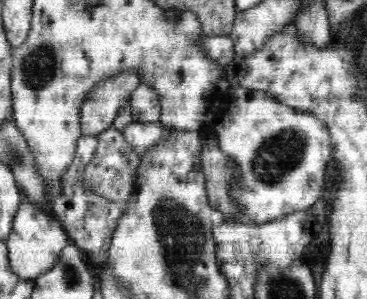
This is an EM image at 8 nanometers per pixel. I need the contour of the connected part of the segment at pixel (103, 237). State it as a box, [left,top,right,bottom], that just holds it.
[52,134,124,264]

